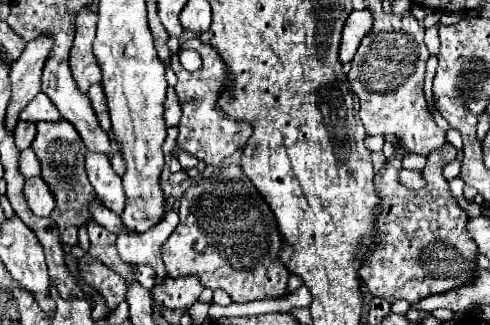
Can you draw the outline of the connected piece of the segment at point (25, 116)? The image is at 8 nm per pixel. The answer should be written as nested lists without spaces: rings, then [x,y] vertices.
[[[38,93],[20,113],[22,121],[58,121],[60,113],[56,109],[56,105],[50,101],[50,97],[46,97],[46,93]]]

